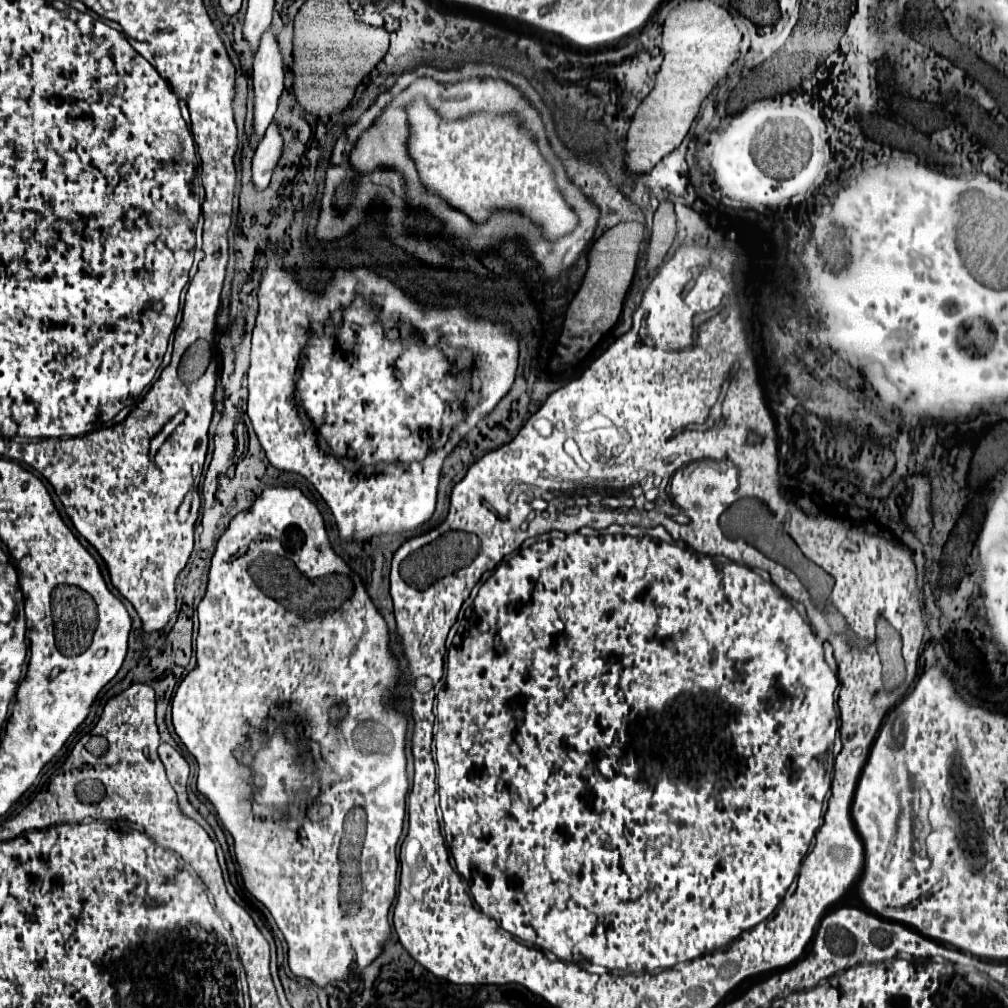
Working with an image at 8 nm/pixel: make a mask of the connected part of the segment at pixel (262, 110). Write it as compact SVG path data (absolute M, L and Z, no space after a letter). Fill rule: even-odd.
M270 30L264 32L262 44L254 56L252 66L252 82L254 82L254 136L262 140L262 134L270 126L278 98L284 90L284 70L282 56L278 44Z

